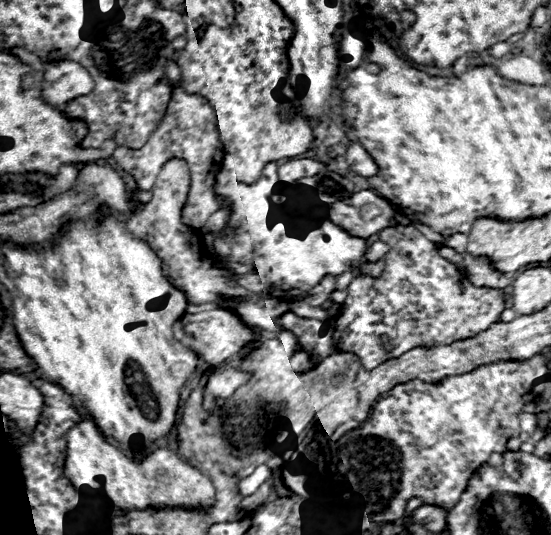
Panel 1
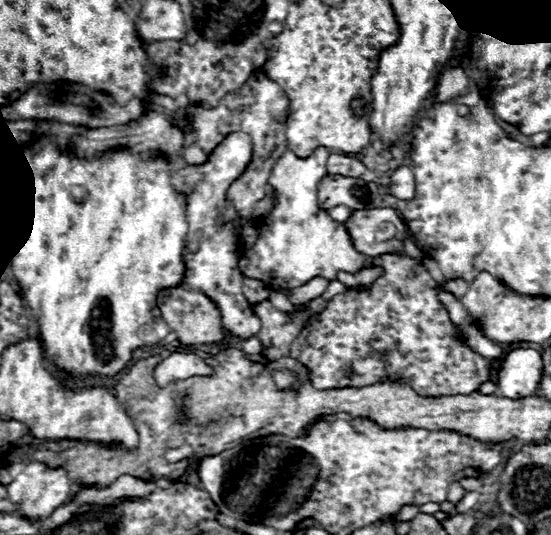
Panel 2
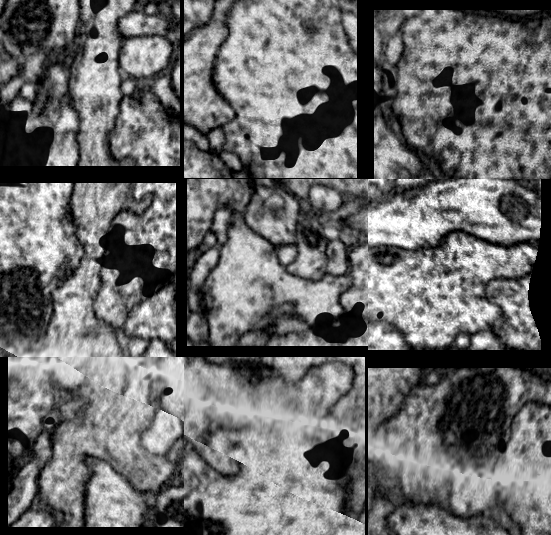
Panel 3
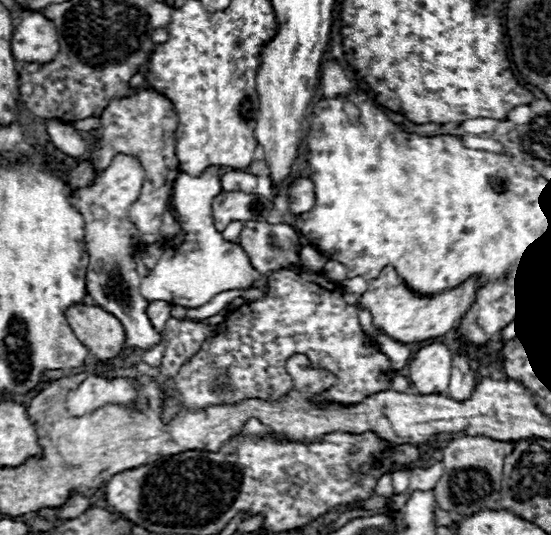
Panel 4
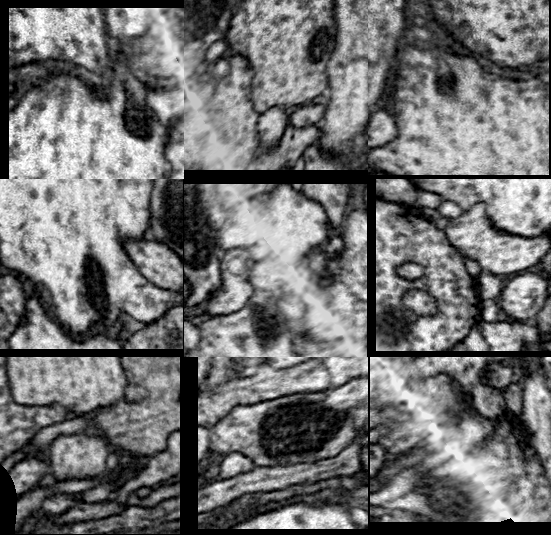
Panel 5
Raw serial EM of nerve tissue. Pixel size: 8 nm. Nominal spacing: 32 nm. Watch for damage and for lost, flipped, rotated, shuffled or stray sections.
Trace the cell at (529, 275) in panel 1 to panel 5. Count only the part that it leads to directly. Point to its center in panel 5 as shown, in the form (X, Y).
(521, 299)

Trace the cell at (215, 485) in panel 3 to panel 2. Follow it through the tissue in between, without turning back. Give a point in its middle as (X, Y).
(91, 242)

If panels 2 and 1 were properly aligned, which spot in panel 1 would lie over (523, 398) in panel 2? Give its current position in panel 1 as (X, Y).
(540, 312)

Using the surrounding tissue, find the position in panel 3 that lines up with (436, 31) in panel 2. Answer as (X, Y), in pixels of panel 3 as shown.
(461, 196)

